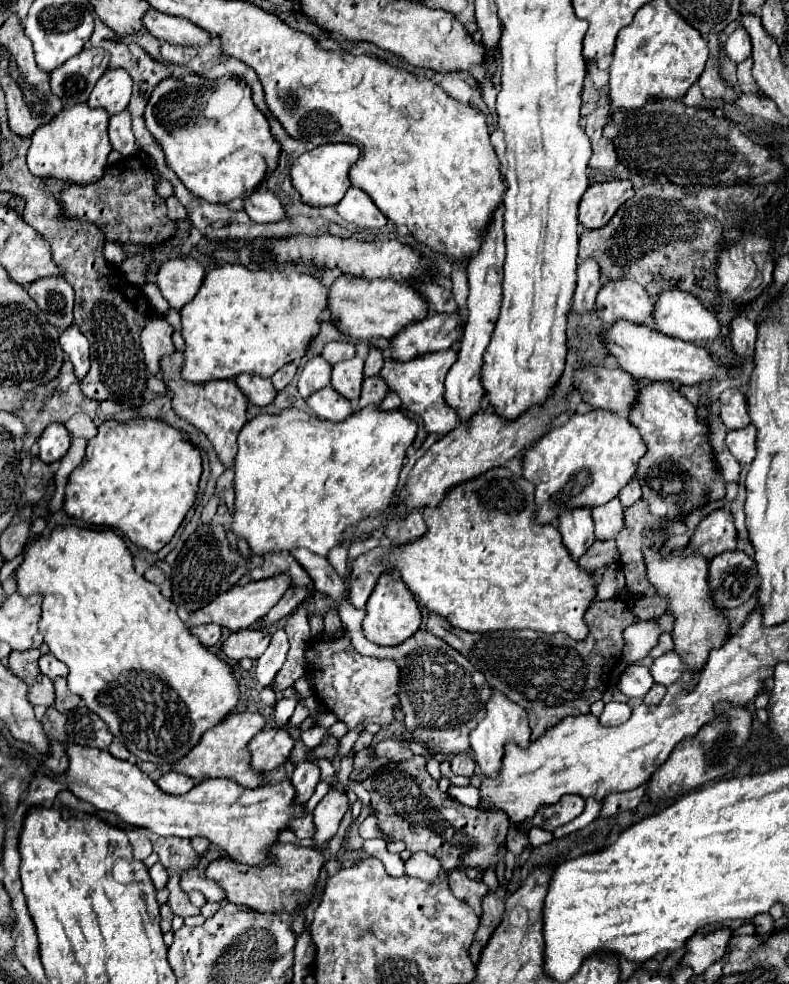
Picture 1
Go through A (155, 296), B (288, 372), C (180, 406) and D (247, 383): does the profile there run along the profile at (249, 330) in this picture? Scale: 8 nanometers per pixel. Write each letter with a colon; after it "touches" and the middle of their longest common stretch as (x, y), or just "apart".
A: touches (162, 294)
B: touches (281, 367)
C: touches (196, 382)
D: touches (253, 373)

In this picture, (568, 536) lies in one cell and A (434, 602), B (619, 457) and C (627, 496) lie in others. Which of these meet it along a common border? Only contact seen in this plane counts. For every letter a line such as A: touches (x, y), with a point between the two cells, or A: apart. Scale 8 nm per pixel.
A: touches (565, 545)
B: touches (571, 508)
C: apart

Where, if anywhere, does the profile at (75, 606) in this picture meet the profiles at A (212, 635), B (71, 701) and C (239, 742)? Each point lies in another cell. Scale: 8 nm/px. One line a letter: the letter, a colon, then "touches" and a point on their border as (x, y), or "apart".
A: touches (199, 640)
B: touches (71, 691)
C: touches (200, 738)

